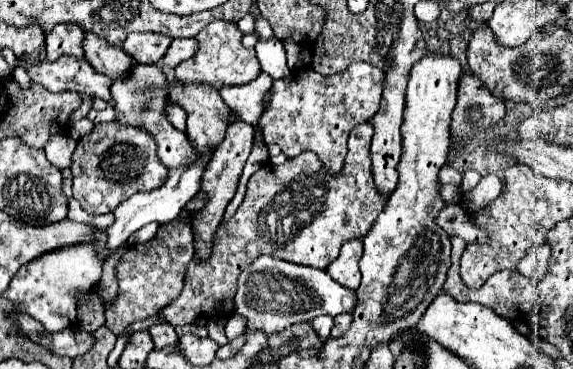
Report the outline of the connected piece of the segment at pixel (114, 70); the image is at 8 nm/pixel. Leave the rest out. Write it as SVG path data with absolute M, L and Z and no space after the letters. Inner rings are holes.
M85 33L83 49L85 49L85 59L99 73L111 79L121 79L121 75L125 75L133 65L133 59L127 53L123 53L123 49L109 45L105 39L93 33Z

